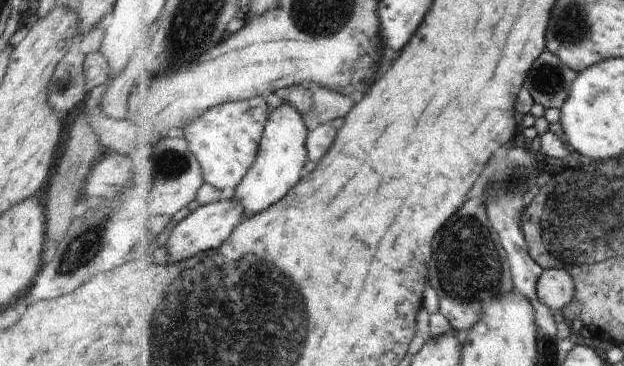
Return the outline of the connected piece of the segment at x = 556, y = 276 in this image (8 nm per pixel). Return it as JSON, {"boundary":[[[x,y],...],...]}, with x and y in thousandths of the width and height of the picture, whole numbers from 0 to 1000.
{"boundary":[[[873,732],[864,768],[864,809],[891,855],[904,850],[925,811],[920,754],[907,732]]]}

